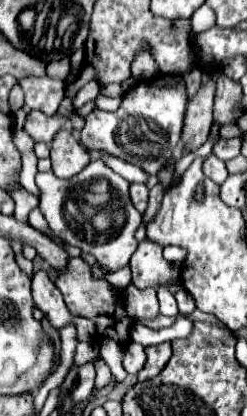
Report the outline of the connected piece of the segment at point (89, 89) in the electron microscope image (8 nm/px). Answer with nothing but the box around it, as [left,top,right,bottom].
[73,79,99,107]

